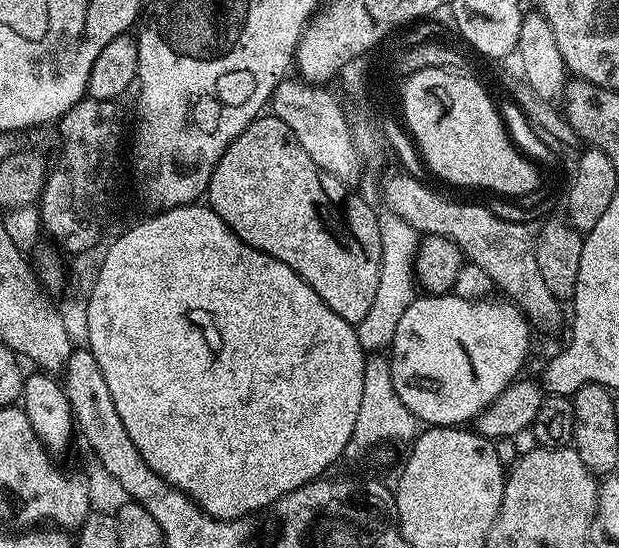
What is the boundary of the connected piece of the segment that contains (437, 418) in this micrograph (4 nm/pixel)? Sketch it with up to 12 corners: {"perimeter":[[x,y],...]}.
{"perimeter":[[418,296],[388,347],[427,427],[473,423],[523,373],[510,300]]}

